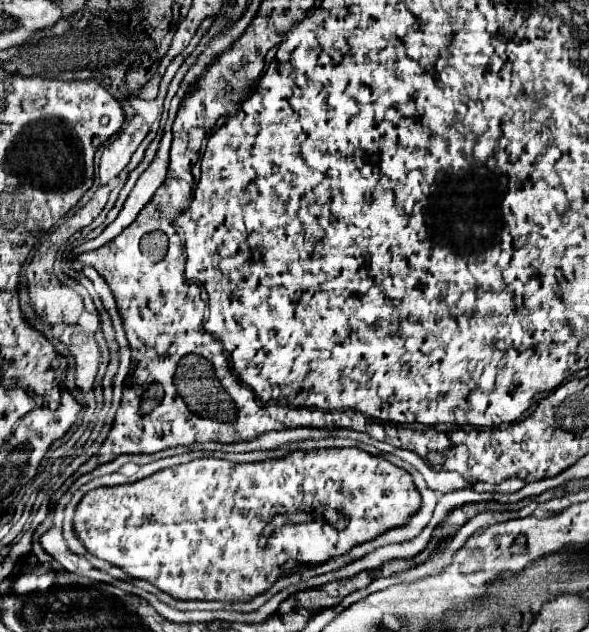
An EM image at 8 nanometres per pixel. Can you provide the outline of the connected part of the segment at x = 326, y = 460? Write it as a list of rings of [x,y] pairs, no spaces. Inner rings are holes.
[[[346,447],[308,453],[296,451],[286,459],[248,465],[214,457],[194,459],[190,463],[158,471],[136,483],[118,487],[98,487],[86,493],[74,511],[72,523],[78,539],[92,555],[124,569],[124,573],[130,579],[148,581],[156,589],[182,601],[194,599],[234,603],[250,601],[256,595],[266,593],[280,577],[290,575],[296,569],[296,555],[300,555],[300,543],[332,541],[332,557],[344,555],[354,545],[366,543],[390,529],[406,525],[410,517],[420,509],[420,505],[420,493],[408,471],[392,465],[384,457],[374,457],[358,447]],[[320,505],[326,505],[342,513],[348,519],[346,527],[340,531],[322,521],[284,525],[274,531],[264,549],[258,546],[258,539],[266,523],[272,521],[274,515],[294,511],[316,511]],[[190,537],[198,541],[198,549],[190,549]]]

